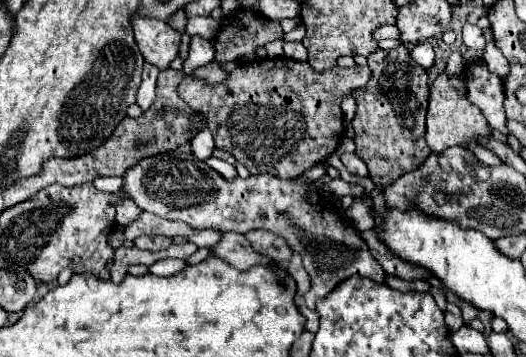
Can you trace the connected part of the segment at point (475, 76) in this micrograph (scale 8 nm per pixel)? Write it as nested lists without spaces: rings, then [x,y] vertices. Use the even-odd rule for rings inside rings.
[[[477,59],[465,67],[465,83],[467,83],[467,99],[481,109],[491,129],[509,135],[505,107],[503,107],[505,95],[503,95],[501,77],[491,73],[483,59]]]

